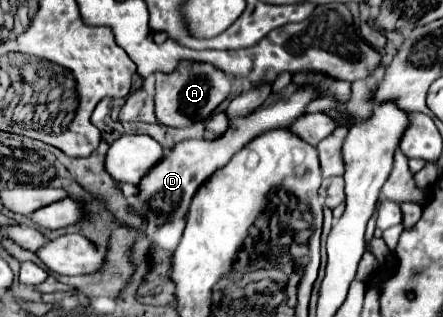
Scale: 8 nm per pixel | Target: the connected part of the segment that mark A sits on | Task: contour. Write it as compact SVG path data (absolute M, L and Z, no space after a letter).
M179 61L177 71L155 73L157 91L155 91L155 115L157 121L169 127L189 127L195 119L207 119L213 109L231 93L229 77L213 67L211 63L199 61Z

